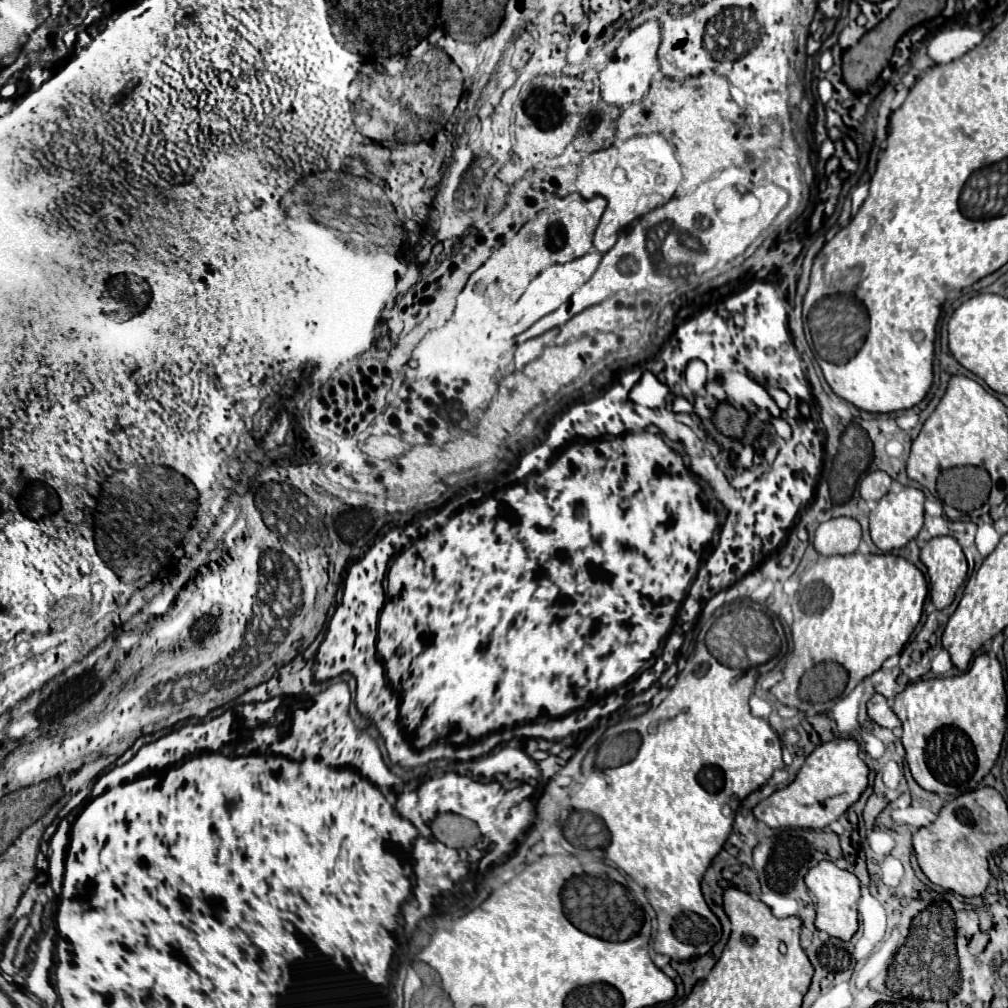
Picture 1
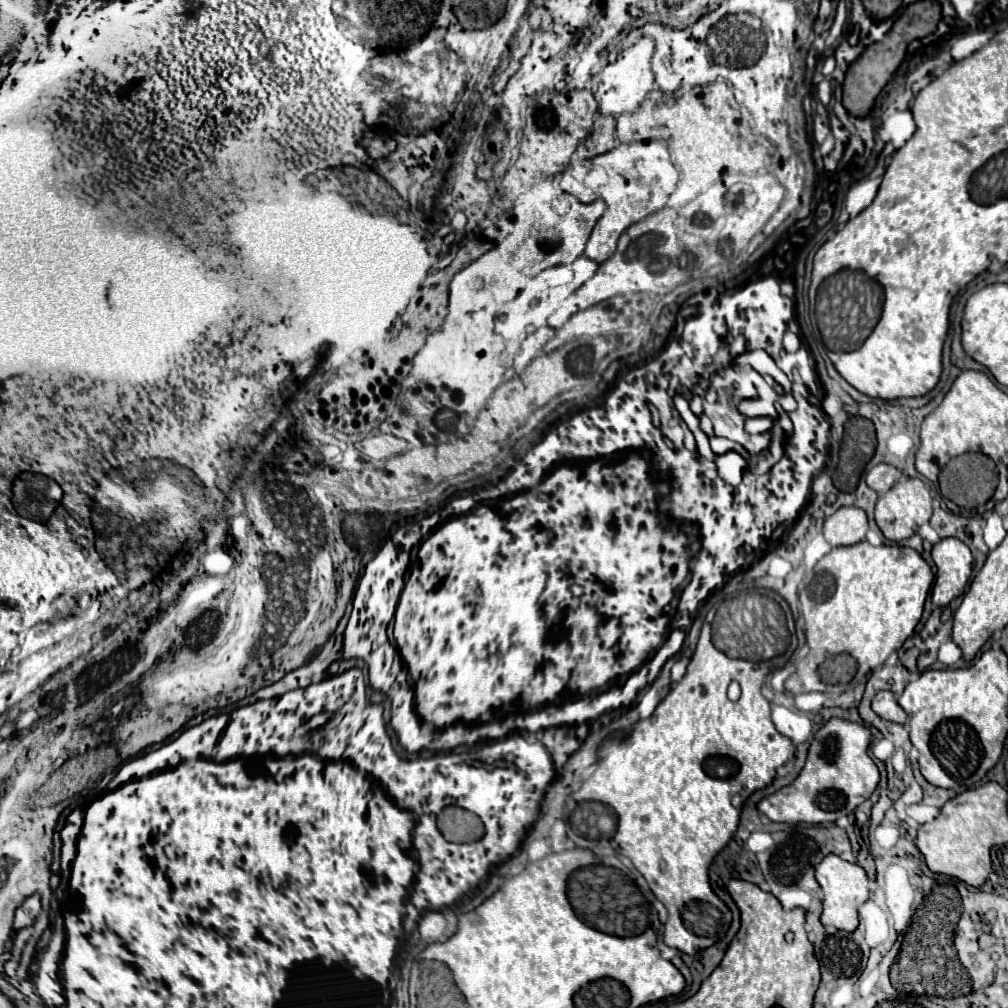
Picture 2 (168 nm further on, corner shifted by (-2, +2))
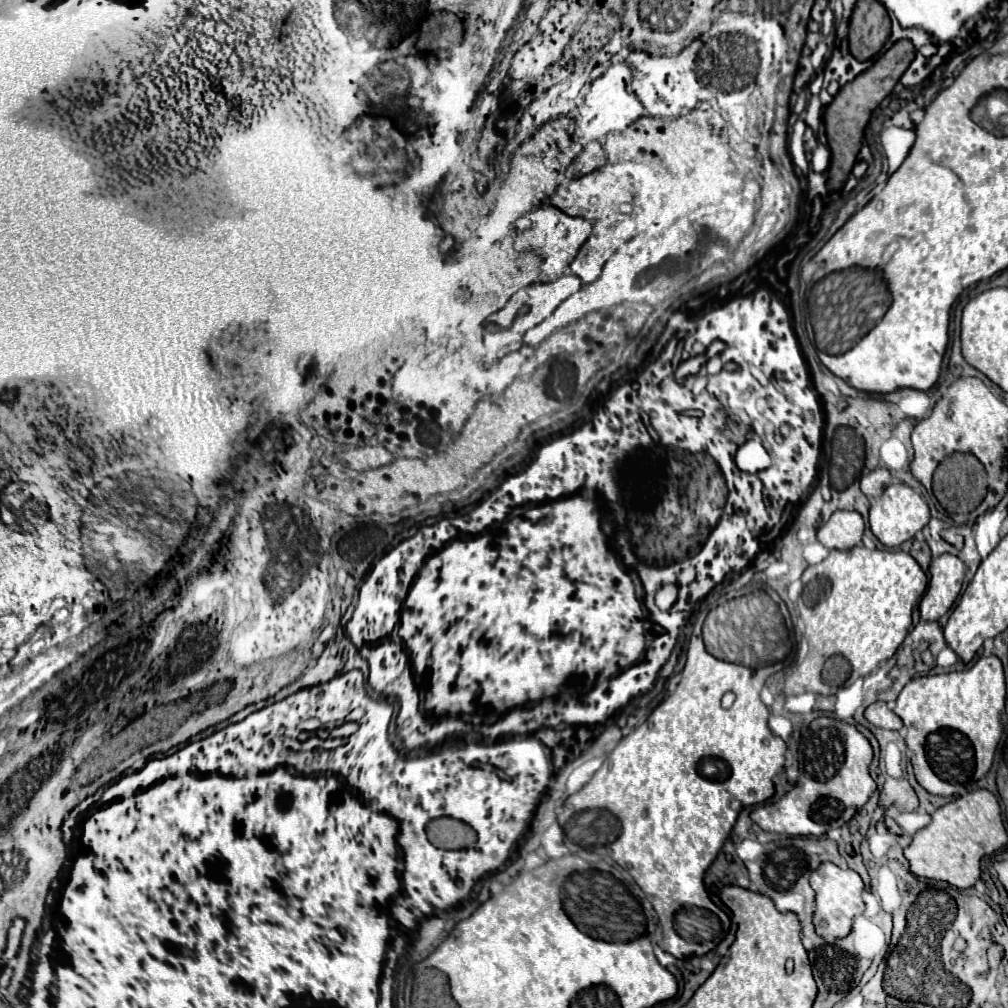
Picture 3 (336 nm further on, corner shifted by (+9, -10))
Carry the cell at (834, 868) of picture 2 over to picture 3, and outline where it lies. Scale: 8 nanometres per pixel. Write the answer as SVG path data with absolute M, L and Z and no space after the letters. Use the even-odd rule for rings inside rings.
M826 861L816 871L812 871L810 885L816 891L816 911L814 911L816 933L822 935L826 943L833 945L837 939L842 939L850 933L852 919L864 911L862 877L852 869L840 869L838 865Z

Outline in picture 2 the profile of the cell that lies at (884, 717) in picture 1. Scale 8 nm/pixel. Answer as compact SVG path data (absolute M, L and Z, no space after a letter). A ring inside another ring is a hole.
M879 691L879 693L873 697L871 707L873 707L873 711L875 711L879 717L883 717L883 719L887 719L887 721L901 723L901 725L907 723L907 713L899 707L899 703L897 703L897 699L895 699L895 695L893 695L891 691Z

